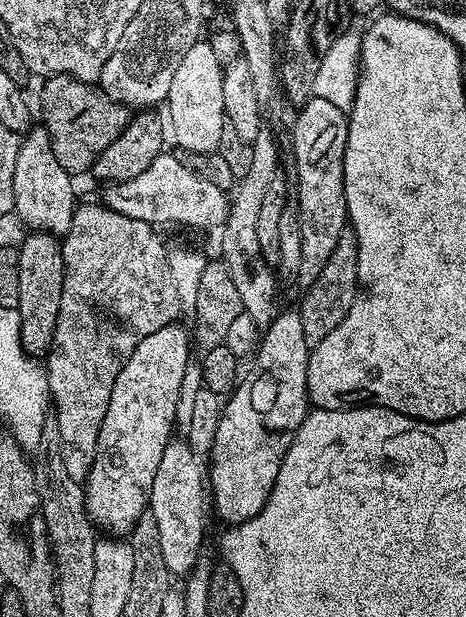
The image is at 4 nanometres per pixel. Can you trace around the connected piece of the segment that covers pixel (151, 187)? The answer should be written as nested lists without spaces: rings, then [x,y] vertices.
[[[173,152],[156,156],[156,160],[152,160],[144,172],[140,172],[140,176],[107,185],[105,190],[104,202],[109,209],[151,224],[183,222],[186,226],[210,230],[213,226],[221,227],[230,210],[227,191],[220,189],[210,179],[192,172],[183,164],[181,157]]]

